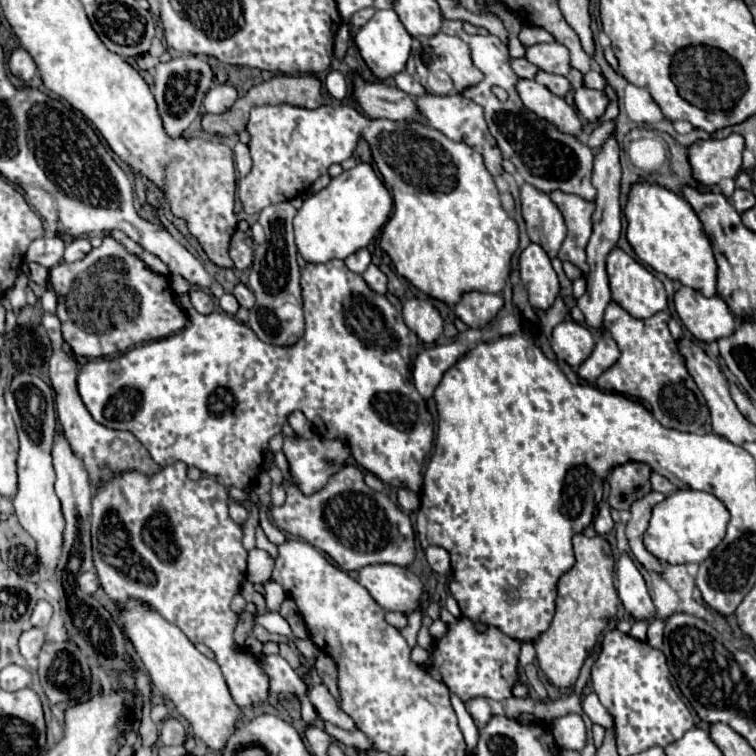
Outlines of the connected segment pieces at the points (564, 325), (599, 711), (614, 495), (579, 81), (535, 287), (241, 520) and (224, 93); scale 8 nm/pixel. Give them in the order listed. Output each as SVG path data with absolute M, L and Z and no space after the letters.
M565 320L553 328L551 348L559 360L565 360L573 368L579 368L579 364L589 358L593 346L595 338L589 328L573 320Z
M591 692L583 700L583 710L591 718L593 724L601 724L603 728L613 728L613 716L607 712L607 708L599 702L597 694Z
M623 464L613 468L609 476L609 506L615 510L629 510L631 504L651 492L649 486L651 468L647 464Z
M571 68L571 72L567 74L567 78L569 78L571 88L573 88L573 98L575 98L577 110L583 114L583 118L597 120L605 112L605 108L609 104L605 92L587 88L583 84L583 74L579 70L575 70L575 68Z
M529 244L519 256L521 284L533 308L547 310L559 294L559 280L547 252L539 244Z
M231 500L231 502L229 502L229 516L231 516L231 520L233 520L235 524L243 526L243 524L247 522L247 518L249 518L249 512L247 512L247 508L245 508L243 504Z
M217 84L209 88L209 92L205 94L203 106L205 106L205 112L221 114L221 112L227 112L231 104L235 104L235 100L237 100L237 90L231 84Z

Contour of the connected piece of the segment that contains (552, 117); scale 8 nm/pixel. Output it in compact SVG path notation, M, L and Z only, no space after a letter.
M521 78L515 88L527 110L535 112L539 118L549 120L561 132L567 132L573 136L581 134L581 120L577 112L563 98L551 94L543 84Z

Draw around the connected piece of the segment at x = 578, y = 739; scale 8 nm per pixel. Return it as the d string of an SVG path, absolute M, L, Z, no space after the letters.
M567 714L563 718L553 720L553 738L561 750L583 750L585 746L585 724L581 716Z

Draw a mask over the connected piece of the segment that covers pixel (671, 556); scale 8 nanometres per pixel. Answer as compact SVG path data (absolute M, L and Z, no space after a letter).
M677 490L653 508L649 528L645 530L643 536L645 548L657 560L667 564L687 564L687 562L699 564L723 540L727 522L729 510L713 494L699 490Z

